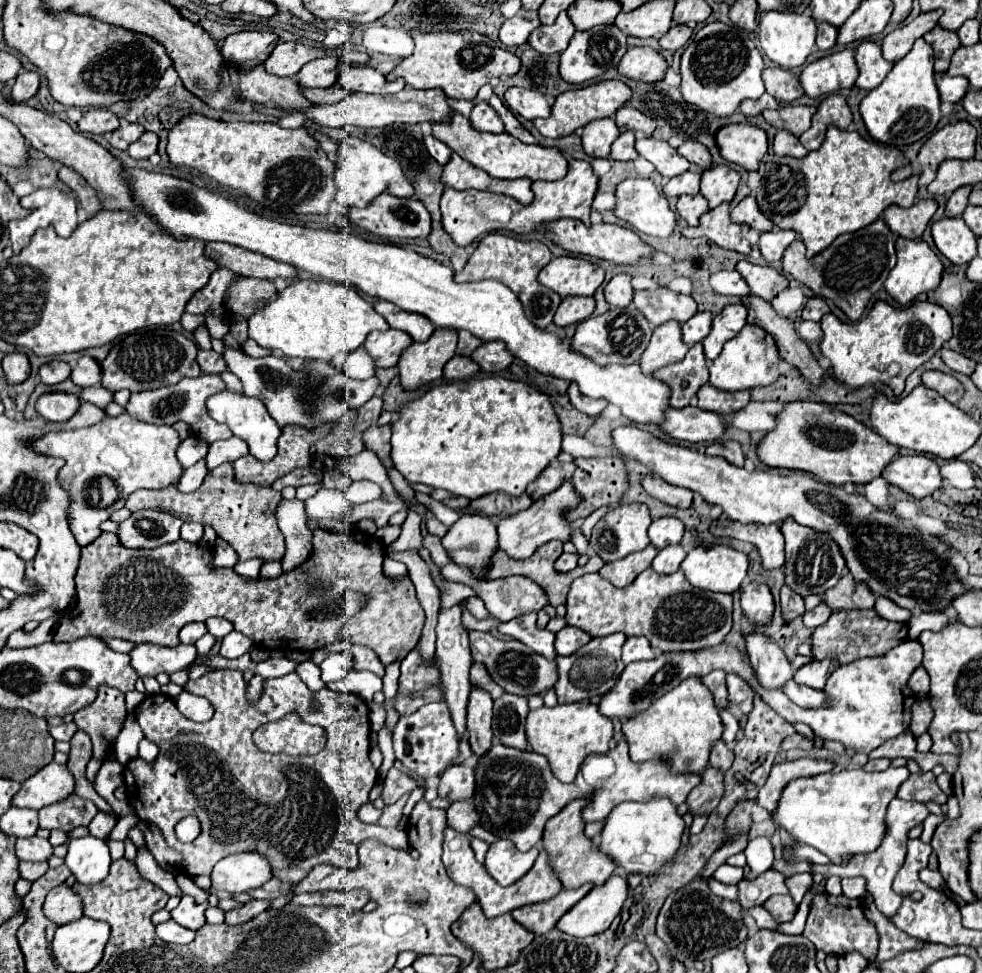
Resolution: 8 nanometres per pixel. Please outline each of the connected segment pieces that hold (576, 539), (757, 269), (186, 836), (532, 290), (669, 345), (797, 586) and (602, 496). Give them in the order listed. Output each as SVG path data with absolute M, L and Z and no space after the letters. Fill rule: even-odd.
M574 528L574 532L572 532L572 538L570 538L570 541L576 547L579 555L584 554L589 547L589 541L580 532L579 528Z
M740 260L736 264L736 270L748 282L750 292L764 300L772 300L778 292L788 288L788 278L782 272L774 270L772 266L758 266L748 260ZM766 292L770 292L770 294L766 294Z
M186 816L176 824L176 836L180 842L192 842L200 834L200 822L194 816Z
M488 234L480 240L478 248L470 256L464 270L454 274L454 280L456 282L478 282L478 280L490 278L490 280L498 280L506 284L520 298L528 320L538 328L548 328L552 324L552 318L562 298L554 290L542 286L536 280L536 276L542 270L542 266L546 266L550 260L552 260L552 252L542 242L524 242L524 240L516 240L510 236L502 236L502 234Z
M670 320L654 328L652 340L640 358L640 368L644 374L654 374L656 370L684 358L686 352L688 346L682 340L680 324L676 320Z
M792 518L784 520L780 528L786 538L786 584L800 596L810 596L810 594L822 596L828 588L832 588L840 580L846 568L844 556L840 554L840 546L836 546L836 542L828 538L828 534L818 534L812 528L800 526Z
M608 456L608 458L576 458L574 460L576 470L572 474L572 484L576 488L576 492L582 496L582 502L578 508L568 510L568 518L572 520L584 520L588 514L592 514L596 508L608 504L608 506L616 506L620 504L624 492L628 490L630 482L628 482L628 470L626 464L620 456Z

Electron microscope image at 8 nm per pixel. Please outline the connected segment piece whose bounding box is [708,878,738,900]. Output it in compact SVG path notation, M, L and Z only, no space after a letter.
M710 880L710 890L720 896L720 898L738 898L738 886L730 886L730 884L724 884L724 882L718 882L718 880Z

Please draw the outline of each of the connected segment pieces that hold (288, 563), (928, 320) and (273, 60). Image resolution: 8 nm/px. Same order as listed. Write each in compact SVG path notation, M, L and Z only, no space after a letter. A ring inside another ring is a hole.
M280 500L276 508L276 518L282 534L286 536L286 554L282 558L284 570L292 570L304 562L304 558L312 552L312 530L306 526L304 502L300 500Z
M878 300L868 316L856 324L846 324L832 312L824 314L820 324L824 330L820 350L832 362L834 376L842 384L848 388L860 388L882 380L894 390L894 394L902 394L904 380L952 338L952 320L948 312L932 302L914 302L906 308L894 308L892 304ZM892 364L898 364L896 374L888 374Z
M278 42L268 60L264 62L264 68L276 76L294 76L306 62L326 54L326 50L310 48L300 42Z

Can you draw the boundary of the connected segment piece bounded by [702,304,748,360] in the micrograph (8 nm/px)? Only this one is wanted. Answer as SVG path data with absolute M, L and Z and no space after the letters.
M728 304L712 322L712 332L704 338L704 354L708 360L714 360L722 346L734 338L746 326L748 310L744 304Z

